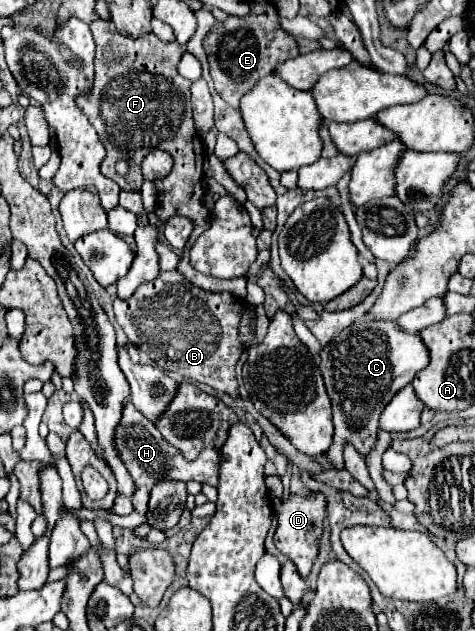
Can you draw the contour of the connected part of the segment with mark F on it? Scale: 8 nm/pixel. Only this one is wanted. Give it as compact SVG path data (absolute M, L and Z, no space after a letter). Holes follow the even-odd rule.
M101 19L91 23L91 33L95 37L95 81L93 89L89 91L89 97L79 95L77 107L87 115L89 123L95 127L99 139L103 141L107 149L107 157L129 157L129 165L133 171L133 189L141 189L143 175L141 175L141 159L149 153L155 145L163 151L169 151L175 159L175 165L171 173L163 179L159 179L157 185L157 207L155 215L159 217L171 217L175 213L181 213L185 217L191 217L195 221L190 238L185 245L185 251L181 255L181 261L177 265L177 271L185 275L193 285L205 289L205 291L227 291L237 295L239 299L246 297L246 276L233 279L219 279L207 277L193 269L189 263L189 249L193 246L197 237L207 231L207 225L211 225L209 211L201 205L201 197L205 193L203 187L203 139L193 127L193 115L191 115L191 81L183 79L177 71L177 63L183 55L183 47L179 43L163 43L155 33L145 35L141 39L123 37L113 23L105 23ZM115 69L123 71L123 87L115 87Z

